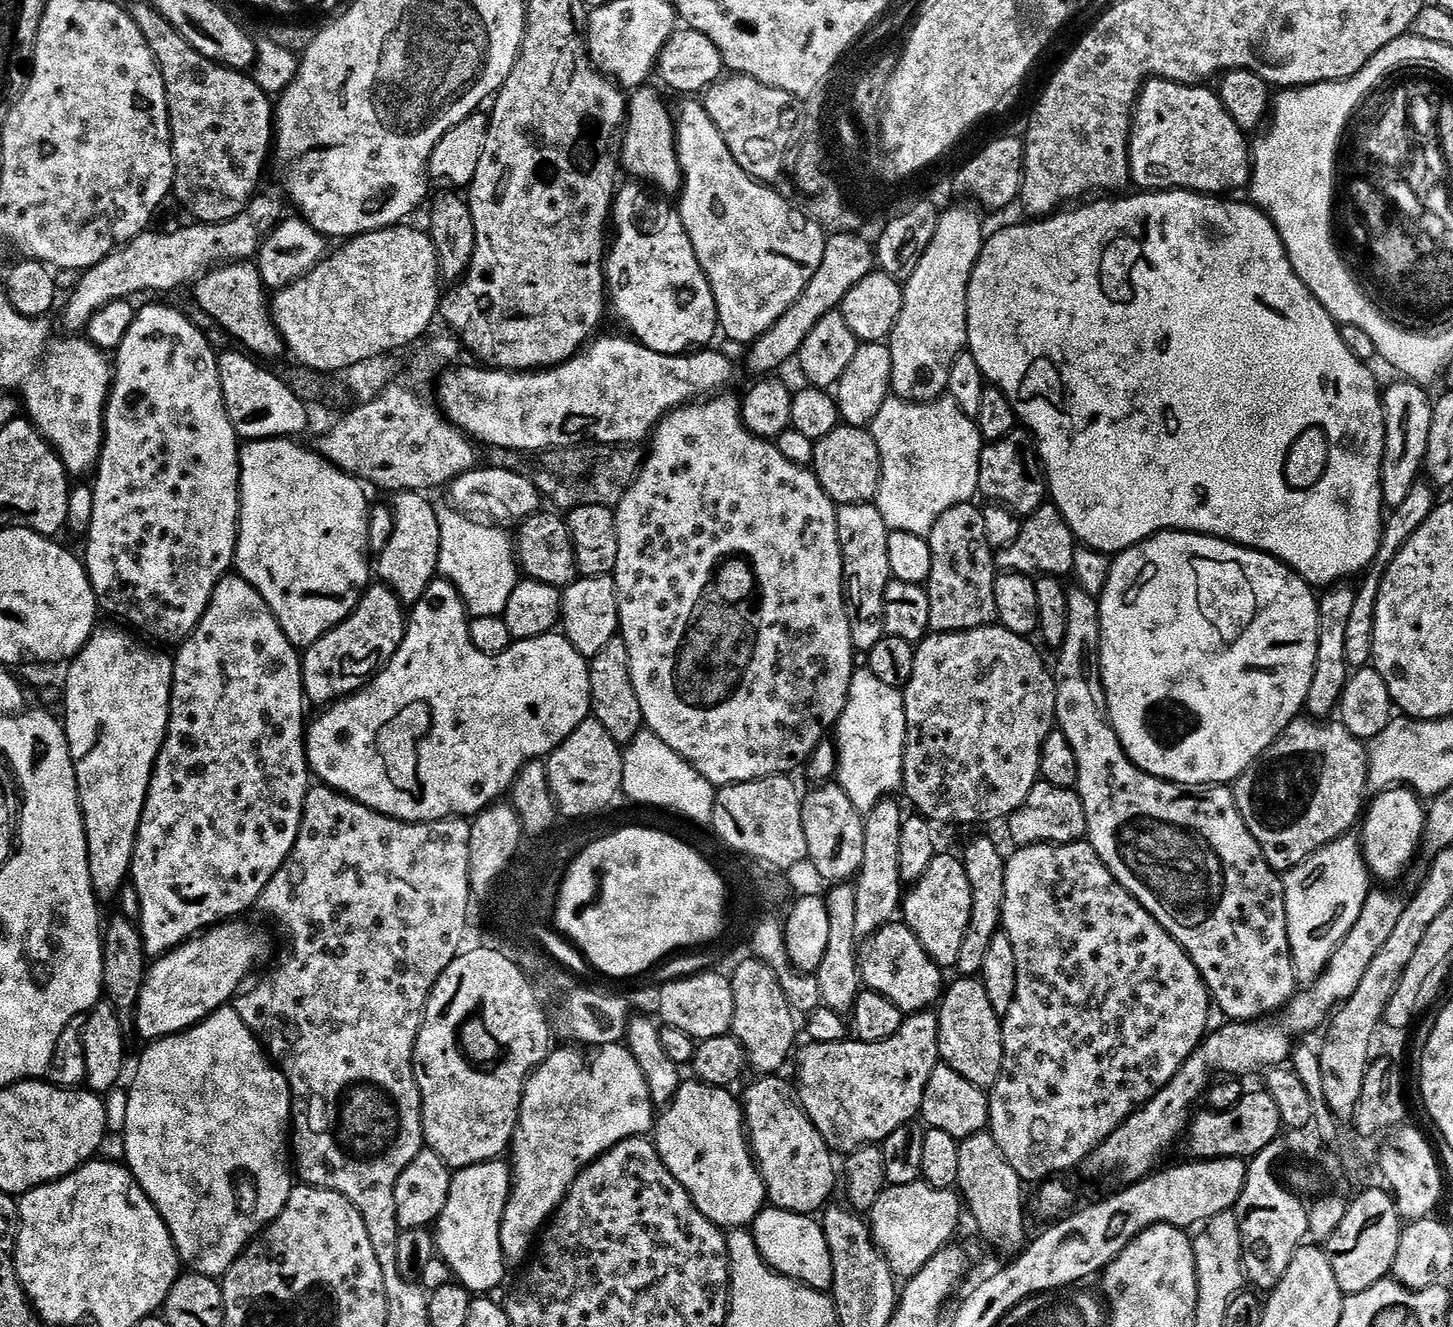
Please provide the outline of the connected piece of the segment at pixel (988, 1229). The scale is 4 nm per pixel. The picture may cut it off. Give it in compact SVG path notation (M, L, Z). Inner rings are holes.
M985 1130L961 1141L958 1156L957 1189L976 1222L980 1234L994 1248L1004 1248L1008 1256L1024 1250L1029 1239L1024 1212L1024 1181L998 1149L991 1131Z

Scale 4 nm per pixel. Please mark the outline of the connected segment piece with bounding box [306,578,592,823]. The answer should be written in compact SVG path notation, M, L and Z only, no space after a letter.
M437 578L422 594L422 598L411 609L406 620L404 640L398 646L397 652L383 669L360 692L337 700L327 705L324 712L316 721L309 723L306 728L306 747L308 750L308 767L311 775L316 776L321 785L357 800L362 806L374 810L383 816L407 823L426 823L435 820L450 820L453 818L475 818L491 808L501 798L511 793L512 785L519 776L519 772L532 760L544 760L551 756L560 744L566 742L584 720L588 719L592 711L590 698L589 661L563 634L549 634L517 640L509 645L504 652L488 656L478 650L471 641L469 630L470 617L465 609L464 600L458 590L448 580Z

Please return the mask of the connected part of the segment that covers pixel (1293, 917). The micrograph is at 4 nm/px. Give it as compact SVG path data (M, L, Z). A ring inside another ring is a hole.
M1349 834L1320 848L1310 859L1304 860L1298 867L1285 873L1283 881L1292 964L1295 966L1297 981L1308 986L1315 983L1317 977L1328 967L1334 949L1344 941L1346 934L1361 917L1368 893L1372 890L1372 875L1364 859L1361 841L1350 842Z

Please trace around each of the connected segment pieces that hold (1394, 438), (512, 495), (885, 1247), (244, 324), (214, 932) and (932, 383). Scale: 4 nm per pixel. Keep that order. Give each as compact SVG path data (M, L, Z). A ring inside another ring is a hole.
M1411 382L1392 384L1383 389L1384 425L1384 461L1380 471L1380 489L1385 505L1389 509L1402 506L1402 501L1414 490L1422 476L1426 450L1430 442L1430 418L1432 417L1433 401L1423 387Z
M477 466L456 477L447 485L446 493L451 507L465 516L479 518L484 522L491 522L496 526L515 525L517 522L530 518L541 511L542 497L536 489L535 479L523 476L512 468L493 468L491 466Z
M917 1182L910 1185L888 1186L884 1189L870 1211L870 1227L873 1240L897 1277L915 1276L936 1254L949 1246L952 1240L950 1238L960 1224L960 1208L962 1212L961 1197L950 1188L931 1188L928 1184Z
M253 261L227 263L212 268L194 285L200 308L219 327L232 336L237 345L243 346L253 357L285 355L284 339L272 320L270 292Z
M244 922L217 924L173 948L147 969L134 1015L134 1032L144 1042L188 1031L225 1007L241 991L243 980L264 956L264 940L250 925L240 923Z
M960 204L957 208L945 207L941 211L938 230L934 230L934 242L930 242L926 254L922 254L918 270L914 270L903 285L902 314L898 314L898 322L887 345L892 359L892 392L904 400L930 403L943 397L948 391L950 366L954 366L954 358L958 358L968 347L968 287L986 239L984 224L979 216L981 213L972 208Z

